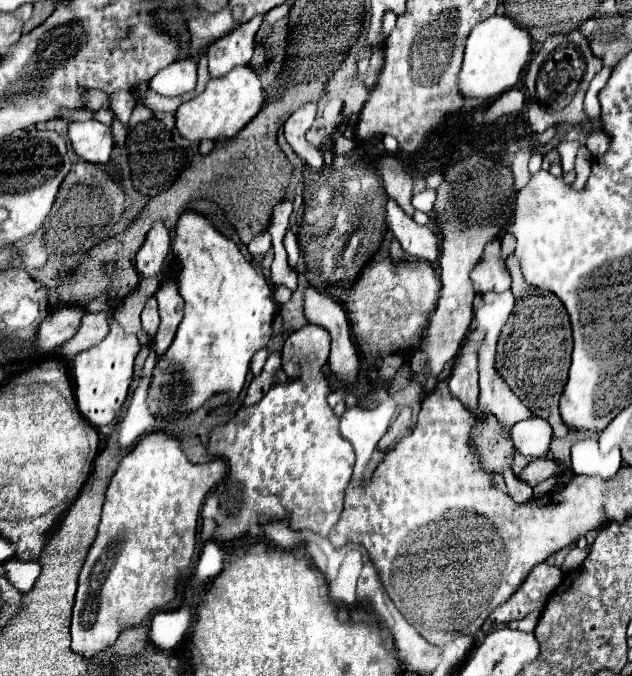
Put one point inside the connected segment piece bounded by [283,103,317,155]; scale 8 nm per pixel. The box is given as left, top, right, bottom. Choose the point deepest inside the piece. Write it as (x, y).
(300, 121)

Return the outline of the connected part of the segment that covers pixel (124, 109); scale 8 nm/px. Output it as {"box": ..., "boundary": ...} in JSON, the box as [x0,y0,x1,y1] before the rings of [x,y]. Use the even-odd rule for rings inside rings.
{"box":[110,91,136,127],"boundary":[[[118,91],[118,93],[112,93],[110,95],[110,109],[114,113],[114,117],[124,125],[128,127],[128,119],[132,115],[132,109],[136,105],[136,99],[132,93],[128,91]]]}

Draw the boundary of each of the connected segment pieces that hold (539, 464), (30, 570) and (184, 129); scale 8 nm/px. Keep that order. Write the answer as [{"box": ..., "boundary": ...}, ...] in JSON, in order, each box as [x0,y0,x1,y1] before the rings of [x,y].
[{"box":[520,457,556,487],"boundary":[[[538,457],[532,459],[520,473],[520,479],[524,483],[528,483],[530,487],[536,487],[538,483],[546,481],[548,477],[552,477],[556,473],[556,463],[550,457]]]},{"box":[4,559,40,593],"boundary":[[[10,559],[4,563],[4,567],[6,567],[8,579],[12,581],[12,585],[20,593],[28,593],[40,575],[38,561],[14,561],[14,559]]]},{"box":[176,67,264,141],"boundary":[[[236,67],[232,73],[210,79],[206,89],[182,103],[176,111],[176,129],[188,141],[204,141],[204,139],[218,139],[218,137],[234,137],[246,123],[250,123],[256,113],[260,111],[264,101],[264,89],[260,79],[250,67]]]}]

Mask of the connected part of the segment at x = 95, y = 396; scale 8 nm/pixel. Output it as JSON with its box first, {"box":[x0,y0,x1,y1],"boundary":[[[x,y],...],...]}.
{"box":[72,319,140,427],"boundary":[[[112,319],[108,337],[102,343],[78,353],[72,359],[72,379],[74,379],[78,409],[94,427],[104,427],[118,417],[128,397],[128,389],[134,373],[134,359],[138,351],[140,351],[138,339],[134,335],[128,337],[124,329]]]}

